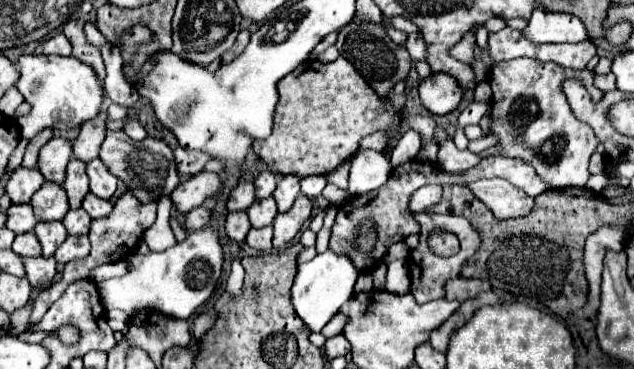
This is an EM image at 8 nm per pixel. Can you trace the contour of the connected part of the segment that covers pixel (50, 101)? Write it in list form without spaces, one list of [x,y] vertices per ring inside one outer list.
[[[24,54],[20,56],[18,66],[20,66],[20,80],[16,82],[16,88],[24,94],[26,102],[30,102],[32,106],[28,116],[18,118],[22,138],[30,140],[44,128],[70,130],[98,116],[106,94],[104,88],[100,86],[100,78],[88,64],[80,62],[78,58]]]

